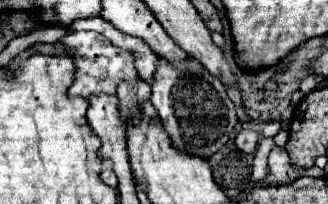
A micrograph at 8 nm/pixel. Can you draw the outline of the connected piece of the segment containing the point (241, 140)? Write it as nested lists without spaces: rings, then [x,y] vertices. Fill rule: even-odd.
[[[242,129],[238,135],[236,135],[236,147],[244,153],[254,153],[256,151],[256,143],[258,143],[258,133],[252,131],[252,129]]]

